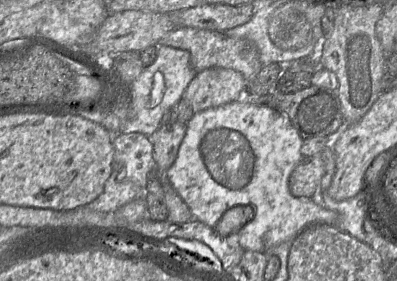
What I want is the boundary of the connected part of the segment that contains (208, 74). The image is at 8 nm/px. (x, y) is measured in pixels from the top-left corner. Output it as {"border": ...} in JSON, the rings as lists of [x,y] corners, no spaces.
{"border":[[[213,67],[197,72],[182,98],[192,106],[194,114],[242,100],[247,80],[233,69]]]}

